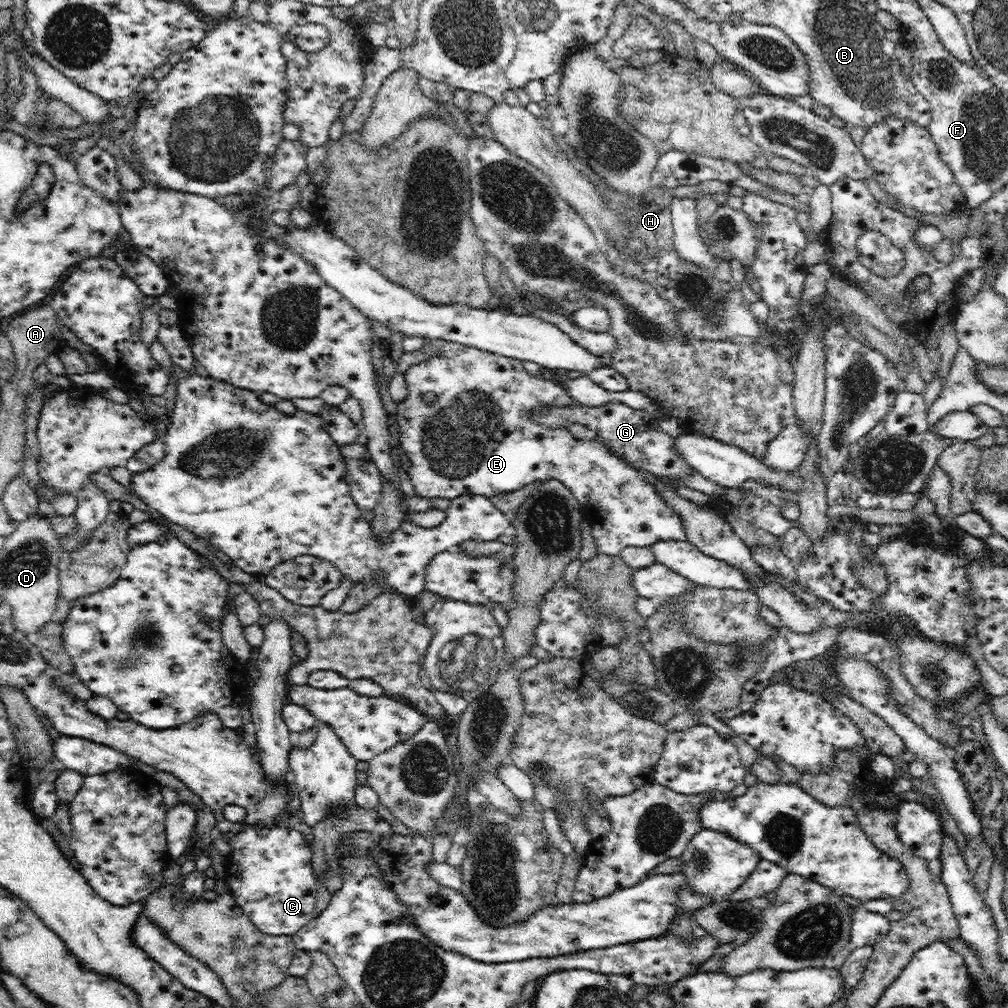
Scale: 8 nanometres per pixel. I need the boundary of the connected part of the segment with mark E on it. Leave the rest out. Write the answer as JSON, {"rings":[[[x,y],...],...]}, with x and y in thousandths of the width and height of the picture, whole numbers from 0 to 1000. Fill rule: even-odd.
{"rings":[[[436,336],[424,337],[424,341],[417,347],[423,352],[423,357],[415,361],[409,362],[403,369],[403,380],[405,380],[405,393],[401,395],[399,399],[395,399],[395,410],[393,411],[393,418],[396,422],[396,438],[397,442],[403,448],[408,461],[406,463],[405,470],[408,474],[408,479],[412,485],[414,492],[424,495],[430,494],[444,494],[449,496],[458,490],[476,490],[484,494],[488,494],[491,490],[498,490],[498,488],[508,488],[508,486],[514,486],[533,477],[543,477],[546,475],[552,475],[559,478],[566,487],[567,490],[573,495],[576,500],[576,509],[578,514],[581,515],[587,524],[587,530],[589,532],[589,538],[593,549],[610,552],[616,551],[617,546],[625,542],[647,542],[650,538],[658,536],[681,536],[681,527],[679,527],[679,519],[675,515],[675,511],[667,505],[667,502],[661,501],[661,497],[651,489],[651,485],[635,471],[635,467],[627,461],[623,461],[621,457],[617,457],[615,453],[609,449],[603,447],[599,440],[595,439],[593,436],[589,434],[583,434],[579,438],[572,436],[562,425],[544,425],[538,423],[532,418],[526,417],[528,413],[528,407],[535,405],[537,409],[540,409],[542,405],[562,405],[568,399],[568,395],[563,390],[563,387],[559,384],[558,380],[548,374],[538,370],[532,372],[525,371],[518,362],[518,358],[513,355],[504,355],[495,353],[483,349],[482,347],[474,347],[466,343],[452,341],[452,339],[444,339]],[[423,389],[431,389],[432,398],[426,402],[421,401],[419,393]]]}

